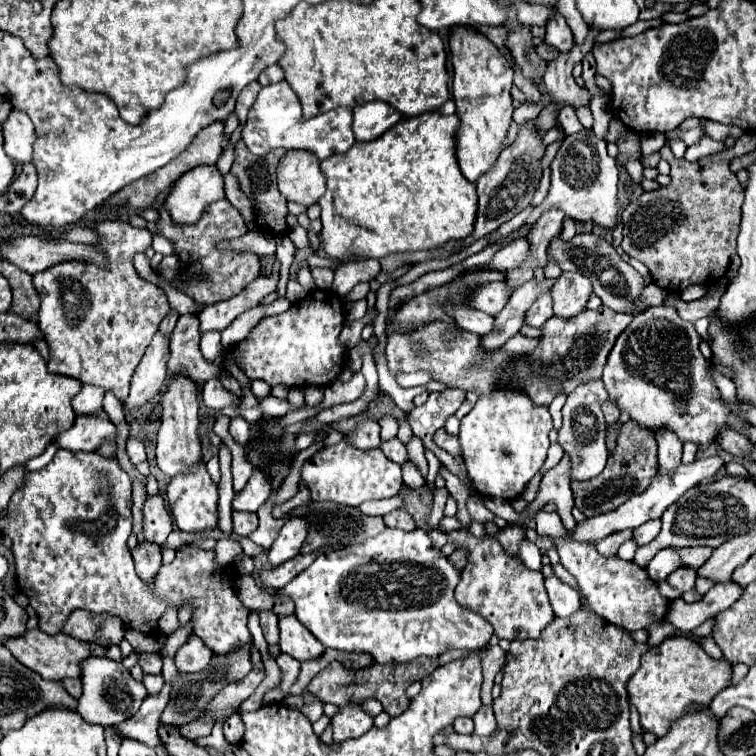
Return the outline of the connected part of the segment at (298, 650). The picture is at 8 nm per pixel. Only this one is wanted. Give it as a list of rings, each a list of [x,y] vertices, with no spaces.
[[[290,614],[290,616],[280,616],[280,642],[278,642],[280,650],[284,654],[290,654],[292,658],[304,662],[304,660],[312,660],[318,658],[326,646],[320,644],[310,630],[300,624],[300,620]]]

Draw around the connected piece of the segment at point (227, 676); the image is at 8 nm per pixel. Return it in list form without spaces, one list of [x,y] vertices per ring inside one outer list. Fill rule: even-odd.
[[[250,644],[244,646],[244,648],[240,648],[240,650],[230,652],[226,656],[214,656],[214,662],[206,670],[194,672],[194,674],[182,674],[182,672],[178,672],[176,664],[172,662],[172,658],[164,658],[162,676],[164,676],[166,682],[172,684],[172,692],[170,692],[170,702],[168,702],[168,706],[162,712],[160,724],[180,728],[180,726],[196,720],[208,708],[208,704],[212,702],[212,698],[222,688],[226,688],[226,684],[242,680],[250,672],[250,668],[252,668],[252,662],[250,662]]]

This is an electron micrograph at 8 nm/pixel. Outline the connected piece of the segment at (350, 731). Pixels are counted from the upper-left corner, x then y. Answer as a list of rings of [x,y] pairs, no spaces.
[[[344,704],[330,720],[334,730],[334,742],[346,738],[358,738],[368,732],[374,724],[374,718],[362,708],[362,704]]]

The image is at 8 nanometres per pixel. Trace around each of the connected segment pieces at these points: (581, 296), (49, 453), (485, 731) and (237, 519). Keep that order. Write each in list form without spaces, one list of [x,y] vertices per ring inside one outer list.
[[[564,272],[552,286],[554,316],[576,316],[586,308],[592,294],[594,290],[590,288],[590,280],[586,280],[586,276],[580,272]]]
[[[56,446],[46,448],[46,452],[44,452],[44,454],[40,454],[40,456],[32,458],[32,460],[28,460],[28,462],[26,462],[26,468],[28,468],[28,470],[40,470],[40,468],[44,468],[44,466],[52,460],[54,452],[56,452]]]
[[[480,706],[480,710],[472,716],[476,728],[474,732],[480,734],[480,736],[488,736],[494,732],[496,728],[496,720],[494,720],[494,712],[492,712],[492,706]]]
[[[234,510],[232,512],[234,520],[234,534],[236,536],[248,536],[258,528],[258,516],[254,512],[244,512],[244,510]]]

